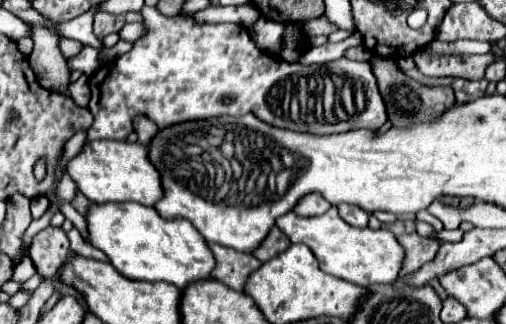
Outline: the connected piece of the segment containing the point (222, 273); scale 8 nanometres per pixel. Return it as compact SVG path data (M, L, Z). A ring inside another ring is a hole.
M211 242L209 248L215 256L211 278L227 284L233 290L243 290L247 276L261 266L261 262L253 254L239 254L237 250L227 250L225 246L219 246L215 242Z

